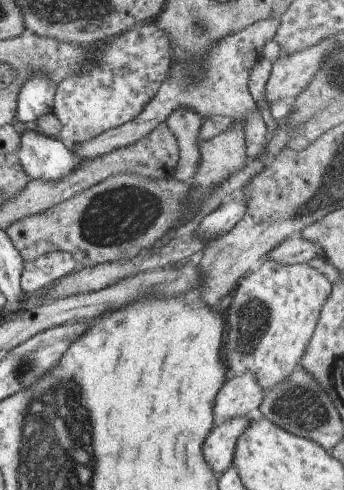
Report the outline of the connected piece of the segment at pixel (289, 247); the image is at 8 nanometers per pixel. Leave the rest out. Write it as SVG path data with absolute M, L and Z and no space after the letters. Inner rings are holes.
M292 236L277 244L273 250L269 250L266 258L277 264L300 264L311 263L312 260L327 257L317 244Z

